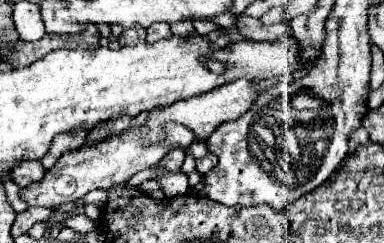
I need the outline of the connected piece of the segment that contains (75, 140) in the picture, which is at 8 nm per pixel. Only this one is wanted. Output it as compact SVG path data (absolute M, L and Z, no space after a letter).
M74 131L74 133L64 133L64 135L58 135L52 145L50 145L50 151L44 155L42 159L42 165L44 169L52 169L52 165L68 151L76 151L84 145L84 137L86 133L84 131Z

